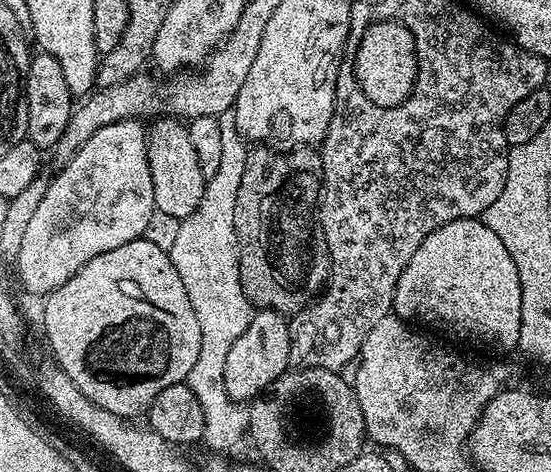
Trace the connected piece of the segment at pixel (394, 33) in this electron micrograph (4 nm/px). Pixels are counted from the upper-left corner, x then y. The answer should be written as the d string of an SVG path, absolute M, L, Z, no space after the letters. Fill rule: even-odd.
M384 19L369 26L360 38L353 70L359 86L368 99L382 107L394 107L405 101L412 91L417 76L416 45L413 34L393 19Z

